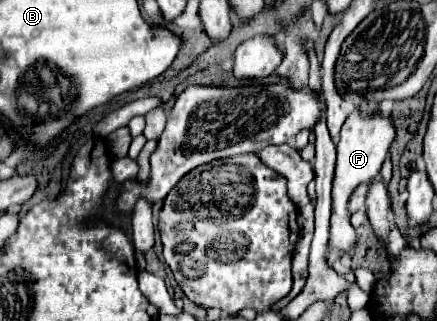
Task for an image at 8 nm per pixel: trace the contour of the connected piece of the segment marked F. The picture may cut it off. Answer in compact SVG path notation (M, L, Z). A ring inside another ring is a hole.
M354 110L342 130L340 130L340 142L336 146L338 150L338 160L336 160L336 172L332 180L332 218L330 218L330 258L334 258L334 252L350 252L358 244L358 234L356 228L350 224L350 210L348 202L352 198L352 192L366 180L372 180L380 168L382 162L388 154L390 142L394 140L394 126L390 118L384 118L378 110L366 112L366 110Z

